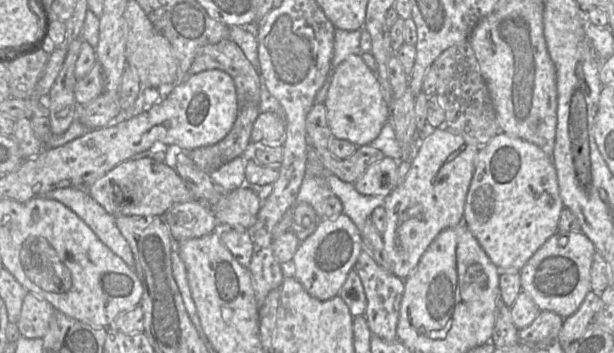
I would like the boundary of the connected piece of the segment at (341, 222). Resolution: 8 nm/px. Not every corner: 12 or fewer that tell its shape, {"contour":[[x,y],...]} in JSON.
{"contour":[[346,214],[321,219],[293,257],[312,297],[338,295],[363,250]]}

